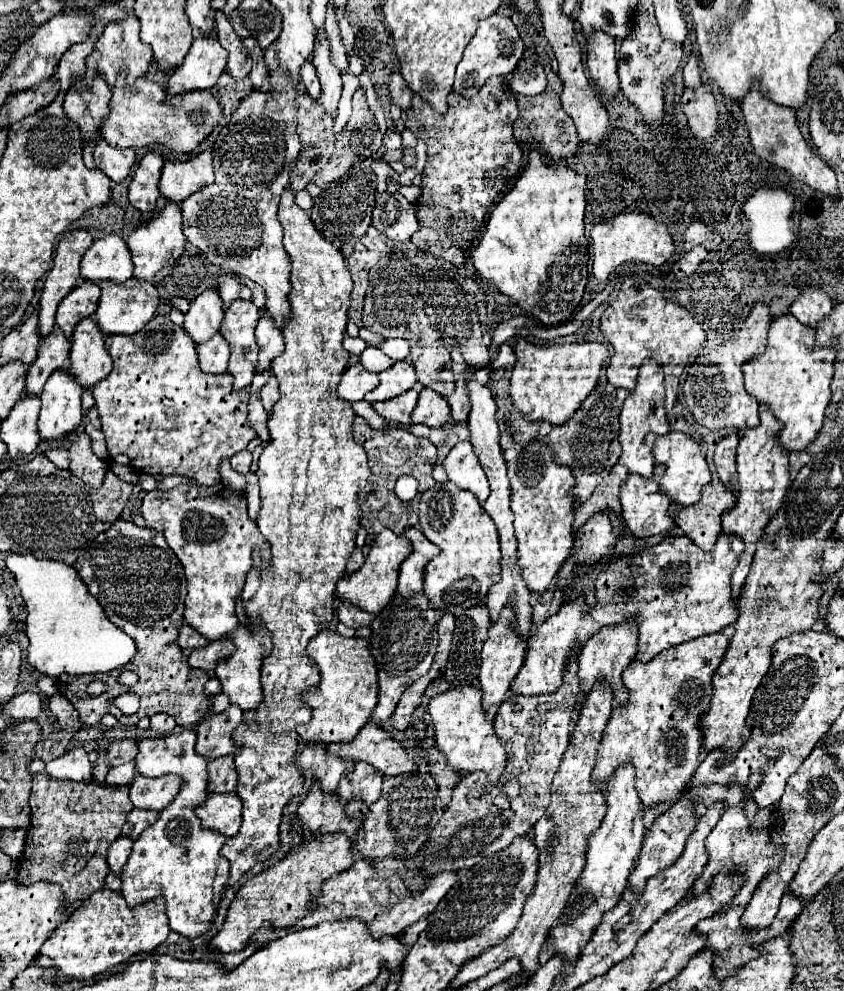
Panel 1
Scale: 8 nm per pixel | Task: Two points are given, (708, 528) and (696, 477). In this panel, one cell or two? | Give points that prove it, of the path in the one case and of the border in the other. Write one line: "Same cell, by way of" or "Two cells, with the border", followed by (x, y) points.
Two cells, with the border (672, 503), (677, 503), (681, 506), (690, 506), (691, 504), (696, 504), (701, 499), (702, 489), (707, 484), (709, 484), (710, 481), (712, 481)

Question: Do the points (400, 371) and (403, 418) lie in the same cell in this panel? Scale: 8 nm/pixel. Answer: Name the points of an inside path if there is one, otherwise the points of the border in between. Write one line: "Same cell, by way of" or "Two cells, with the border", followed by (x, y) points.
Two cells, with the border (373, 405), (375, 402), (396, 398), (397, 396), (399, 396), (399, 394), (402, 394), (403, 392), (410, 390), (411, 388), (417, 388)

